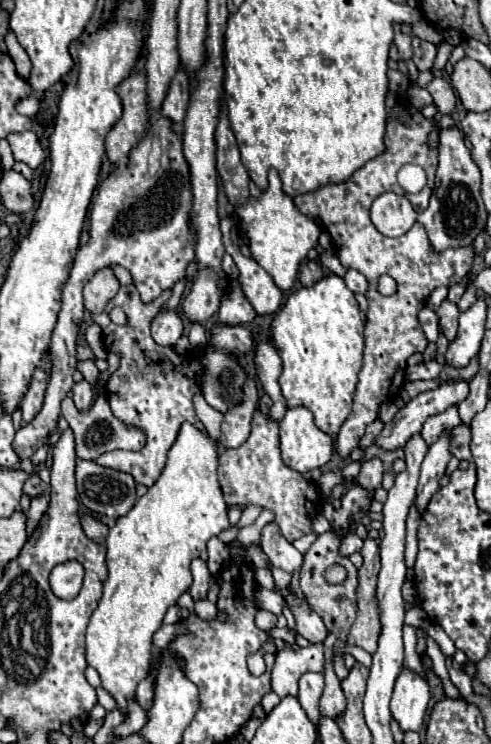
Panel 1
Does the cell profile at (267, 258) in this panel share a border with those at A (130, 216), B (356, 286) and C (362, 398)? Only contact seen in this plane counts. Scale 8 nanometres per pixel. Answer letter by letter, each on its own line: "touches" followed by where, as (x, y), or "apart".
A: apart
B: apart
C: touches (301, 211)

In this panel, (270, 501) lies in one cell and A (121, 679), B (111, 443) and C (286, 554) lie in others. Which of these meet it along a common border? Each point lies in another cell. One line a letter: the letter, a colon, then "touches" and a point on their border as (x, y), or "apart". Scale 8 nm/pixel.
A: touches (219, 480)
B: apart
C: touches (281, 533)

